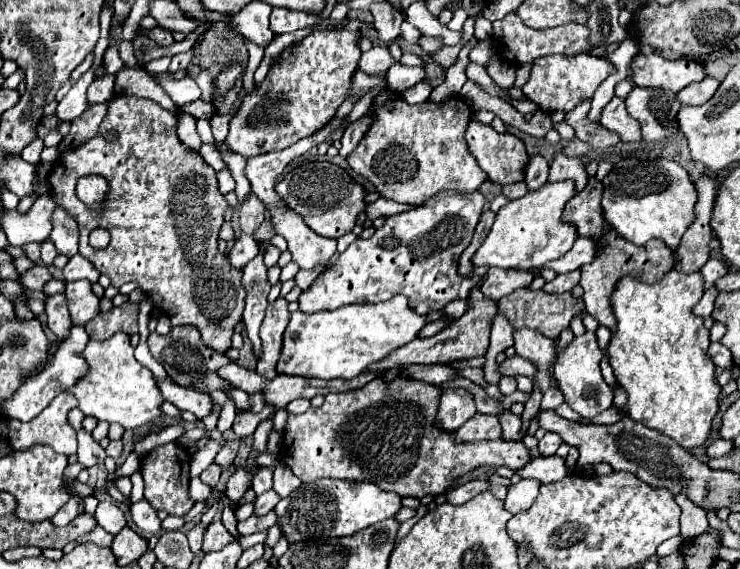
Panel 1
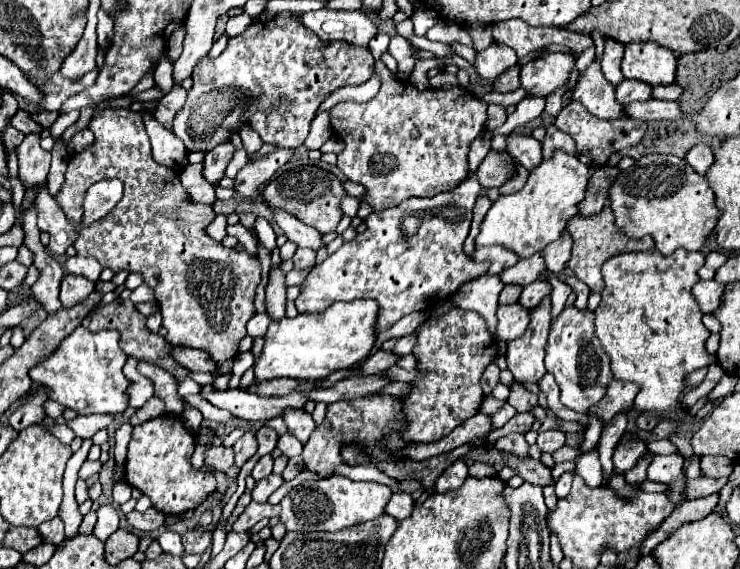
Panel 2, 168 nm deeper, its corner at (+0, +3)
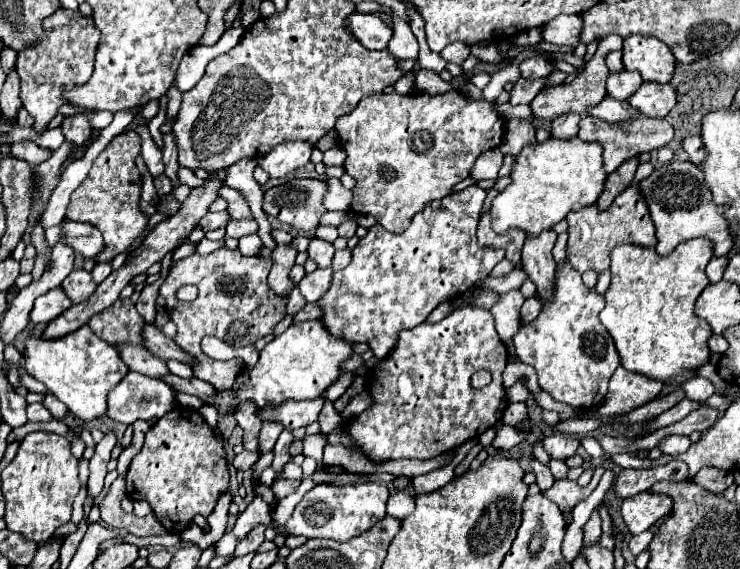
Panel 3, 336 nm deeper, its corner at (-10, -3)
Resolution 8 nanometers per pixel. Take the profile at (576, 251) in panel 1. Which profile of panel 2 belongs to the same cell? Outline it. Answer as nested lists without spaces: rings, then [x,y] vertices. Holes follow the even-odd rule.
[[[540,252],[538,256],[520,260],[514,268],[508,268],[500,278],[504,284],[520,284],[520,286],[528,286],[530,282],[534,282],[536,278],[540,278],[540,274],[546,272],[546,262],[544,262],[544,252]]]

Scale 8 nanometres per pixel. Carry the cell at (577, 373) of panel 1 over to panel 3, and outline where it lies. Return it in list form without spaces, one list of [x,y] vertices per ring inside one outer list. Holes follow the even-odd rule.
[[[568,260],[556,264],[554,288],[548,298],[536,294],[542,302],[538,318],[520,326],[512,342],[518,358],[530,364],[538,374],[538,384],[556,402],[564,402],[574,408],[596,408],[608,392],[608,378],[620,366],[620,356],[612,346],[612,336],[598,320],[604,308],[604,298],[584,286],[580,274]]]

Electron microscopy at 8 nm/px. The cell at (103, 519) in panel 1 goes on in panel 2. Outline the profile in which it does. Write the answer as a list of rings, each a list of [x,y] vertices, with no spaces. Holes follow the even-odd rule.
[[[100,506],[96,510],[96,526],[94,526],[94,536],[100,538],[100,540],[106,540],[112,532],[116,532],[120,528],[120,516],[118,516],[118,510],[114,506]]]

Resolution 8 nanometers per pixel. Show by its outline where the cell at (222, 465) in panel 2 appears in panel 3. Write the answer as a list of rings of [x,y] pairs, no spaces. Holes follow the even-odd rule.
[[[242,450],[240,454],[236,454],[236,458],[234,458],[232,464],[234,464],[238,470],[250,470],[250,468],[256,464],[256,460],[258,460],[258,454],[256,454],[256,452]]]

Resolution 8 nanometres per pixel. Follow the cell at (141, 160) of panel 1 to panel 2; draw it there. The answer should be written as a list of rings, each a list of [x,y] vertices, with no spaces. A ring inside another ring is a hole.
[[[110,106],[110,108],[100,110],[100,112],[92,118],[92,122],[90,122],[88,128],[92,130],[92,134],[94,134],[96,140],[94,140],[94,144],[90,144],[90,146],[84,148],[82,152],[70,156],[64,186],[62,186],[62,190],[58,192],[58,196],[56,196],[56,202],[58,202],[60,208],[64,210],[66,218],[68,218],[70,224],[76,226],[76,230],[78,230],[78,238],[76,238],[76,242],[74,242],[76,252],[78,252],[80,256],[92,256],[92,258],[96,258],[96,260],[102,264],[102,268],[110,268],[114,274],[118,274],[118,272],[122,272],[122,270],[126,270],[126,272],[140,272],[140,274],[144,276],[144,284],[150,286],[150,288],[154,290],[154,294],[156,294],[156,302],[158,302],[160,314],[162,314],[162,326],[168,330],[168,332],[166,332],[166,340],[168,340],[172,346],[182,346],[182,348],[186,346],[186,348],[200,348],[200,350],[206,350],[218,364],[224,362],[224,360],[234,358],[234,356],[238,354],[238,342],[246,336],[246,322],[248,322],[248,320],[254,316],[254,312],[256,312],[256,310],[254,310],[254,290],[256,290],[256,286],[260,284],[260,262],[254,260],[246,250],[242,250],[242,252],[238,252],[238,250],[228,250],[226,246],[222,246],[222,242],[216,242],[214,238],[210,238],[210,236],[206,234],[206,226],[210,226],[212,218],[216,216],[212,204],[194,202],[192,196],[188,194],[188,190],[180,184],[180,170],[170,168],[170,166],[162,166],[162,164],[158,164],[158,162],[152,158],[152,146],[150,146],[150,138],[148,138],[148,134],[146,134],[146,126],[144,126],[144,114],[134,112],[130,106]],[[104,178],[118,178],[118,180],[122,180],[122,182],[124,182],[124,196],[122,196],[122,200],[120,200],[102,220],[92,222],[90,226],[84,226],[84,224],[82,224],[82,212],[84,212],[84,210],[82,210],[82,202],[84,202],[84,194],[86,194],[86,190],[88,190],[92,184],[96,184],[98,180],[104,180]]]

